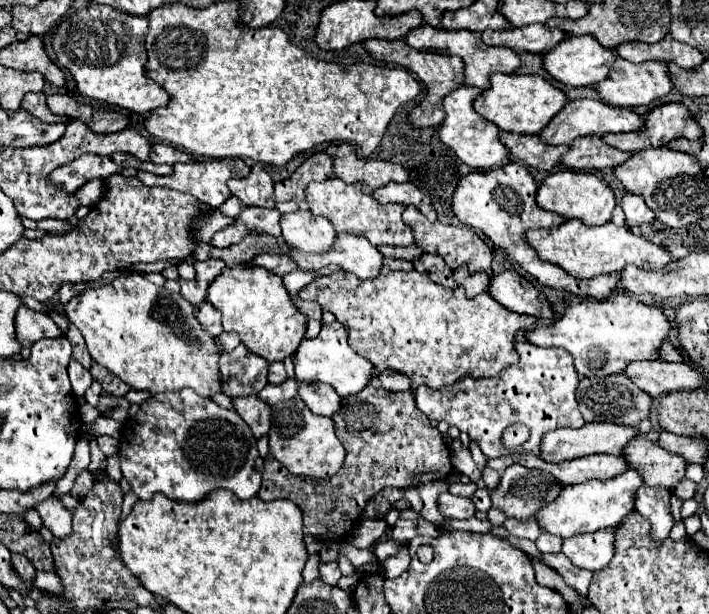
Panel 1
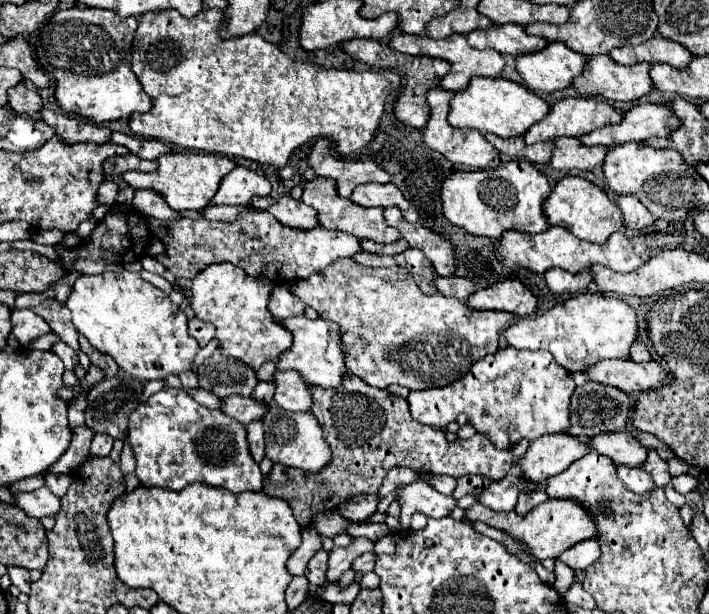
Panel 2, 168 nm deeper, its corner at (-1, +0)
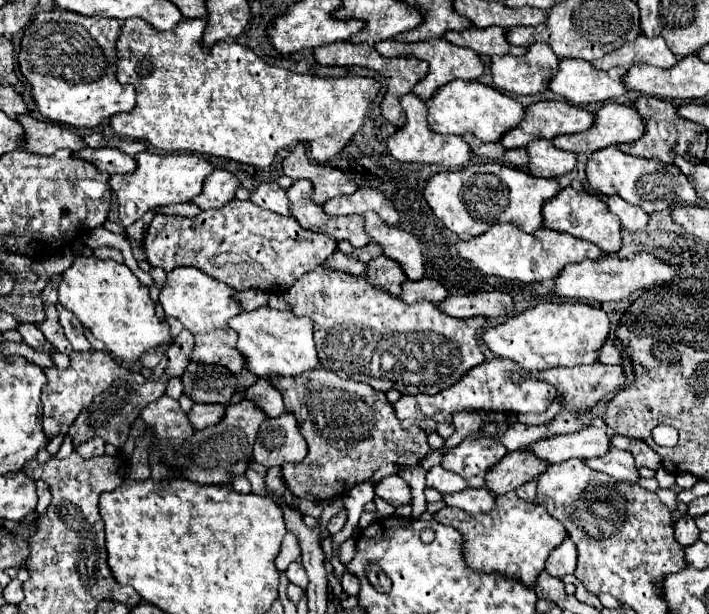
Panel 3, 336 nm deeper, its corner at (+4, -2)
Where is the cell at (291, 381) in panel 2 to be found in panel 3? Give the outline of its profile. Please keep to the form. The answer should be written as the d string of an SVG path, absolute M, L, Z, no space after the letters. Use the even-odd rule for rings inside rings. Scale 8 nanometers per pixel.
M260 377L246 391L246 399L252 399L260 409L264 409L264 413L268 417L280 417L286 413L284 399L282 399L280 391L272 385L272 381L268 381L268 377Z

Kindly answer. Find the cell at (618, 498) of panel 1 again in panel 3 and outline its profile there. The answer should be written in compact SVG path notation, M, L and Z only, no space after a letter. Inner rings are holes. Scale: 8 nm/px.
M516 493L500 495L496 501L498 503L492 513L480 515L468 515L456 507L444 507L436 513L436 521L452 525L460 533L464 533L464 555L472 569L480 569L486 573L508 573L518 577L520 581L526 581L526 585L534 585L548 555L568 537L568 533L564 525L554 519L542 505L522 501L516 497Z

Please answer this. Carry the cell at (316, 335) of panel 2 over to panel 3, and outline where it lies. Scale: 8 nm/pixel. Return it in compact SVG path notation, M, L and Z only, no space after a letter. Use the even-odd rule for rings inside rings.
M270 307L244 311L232 321L228 321L232 329L238 331L238 349L246 357L246 369L256 377L298 377L306 371L320 367L320 357L314 343L314 329L308 317L296 317L290 311L276 311Z

